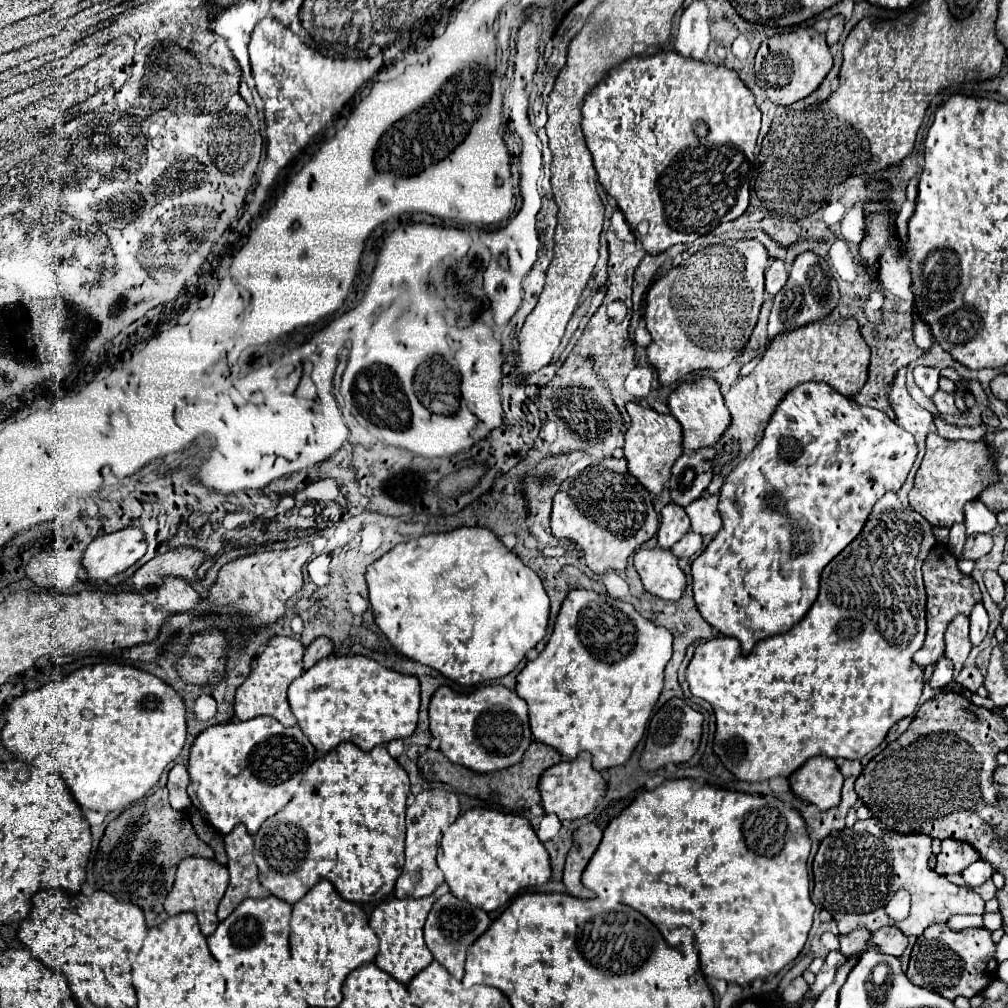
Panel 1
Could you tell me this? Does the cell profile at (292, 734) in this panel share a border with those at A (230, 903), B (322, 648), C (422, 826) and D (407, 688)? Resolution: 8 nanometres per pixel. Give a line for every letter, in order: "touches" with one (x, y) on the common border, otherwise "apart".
A: touches (243, 825)
B: apart
C: apart
D: touches (306, 736)

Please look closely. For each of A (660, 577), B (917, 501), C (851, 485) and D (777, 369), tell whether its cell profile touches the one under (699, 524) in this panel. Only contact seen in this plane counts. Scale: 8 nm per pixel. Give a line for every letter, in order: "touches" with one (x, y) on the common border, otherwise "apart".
A: apart
B: apart
C: touches (719, 515)
D: touches (711, 494)

